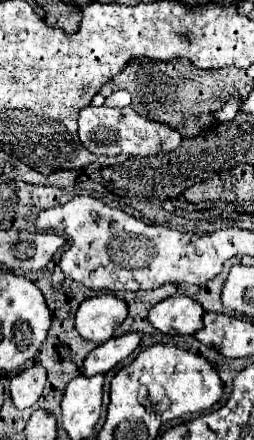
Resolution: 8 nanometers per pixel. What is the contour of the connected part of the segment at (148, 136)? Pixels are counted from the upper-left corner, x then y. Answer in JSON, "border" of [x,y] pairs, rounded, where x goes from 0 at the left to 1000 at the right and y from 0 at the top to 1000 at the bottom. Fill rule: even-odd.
{"border":[[[343,241],[311,255],[311,314],[327,332],[366,350],[500,350],[500,355],[618,355],[705,336],[713,305],[650,282],[618,282],[555,268],[500,245]]]}

